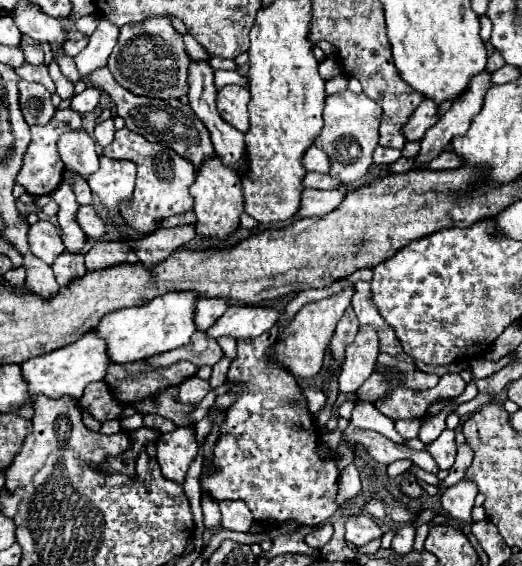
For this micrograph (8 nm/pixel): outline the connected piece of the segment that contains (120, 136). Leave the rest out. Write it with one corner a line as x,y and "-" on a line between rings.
122,128
116,132
114,142
104,148
104,156
116,158
116,160
132,160
138,168
132,200
124,200
124,204
120,204
120,216
128,226
132,224
136,232
152,234
158,228
156,224
160,224
164,218
192,210
194,200
188,188
196,180
196,170
188,160
172,152
168,146
152,144
146,138
130,132
128,128

